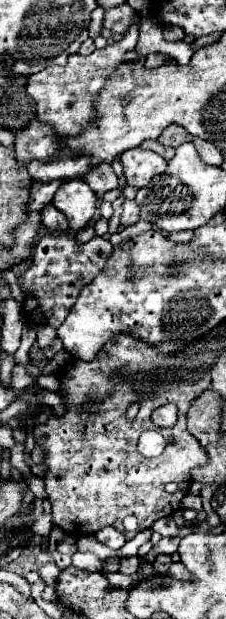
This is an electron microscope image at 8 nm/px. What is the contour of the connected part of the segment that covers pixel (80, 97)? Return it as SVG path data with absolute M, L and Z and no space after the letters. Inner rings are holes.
M132 26L120 42L106 46L102 50L94 50L90 56L70 54L66 66L48 66L28 78L26 92L36 100L38 118L40 122L48 122L52 126L58 140L64 142L68 138L80 136L80 132L84 132L92 124L92 120L96 118L94 100L98 98L100 88L104 88L108 76L120 64L124 64L124 54L136 48L136 40L138 28Z

